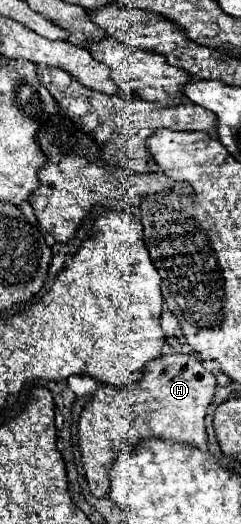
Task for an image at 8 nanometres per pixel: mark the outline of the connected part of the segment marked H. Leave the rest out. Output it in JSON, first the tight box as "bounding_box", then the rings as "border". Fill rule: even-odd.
{"bounding_box":[78,352,216,498],"border":[[[184,352],[162,356],[156,362],[146,364],[144,370],[144,378],[126,388],[100,384],[96,396],[80,414],[78,438],[82,448],[82,462],[90,492],[96,498],[108,496],[110,464],[126,446],[136,446],[138,442],[160,438],[190,444],[198,450],[208,450],[204,418],[216,392],[214,374],[202,366],[200,358]]]}

